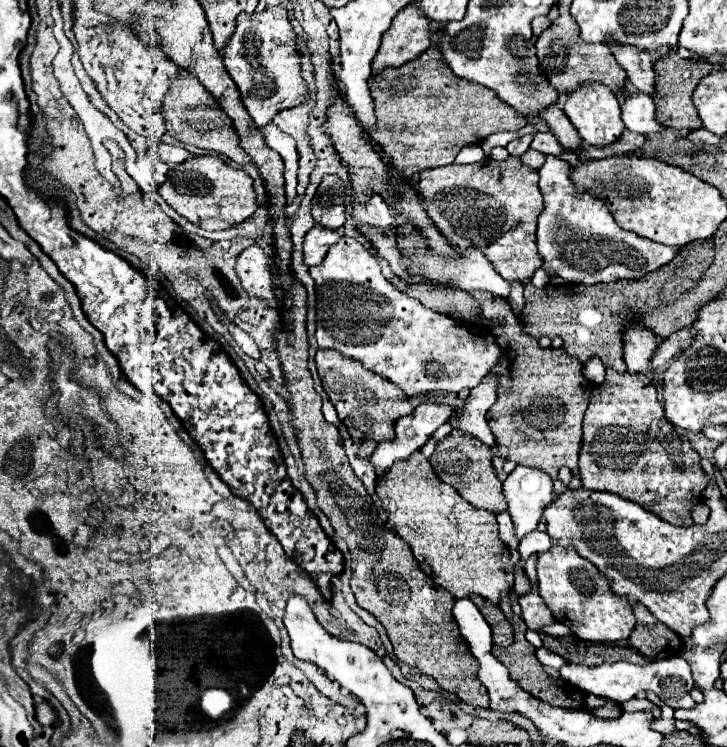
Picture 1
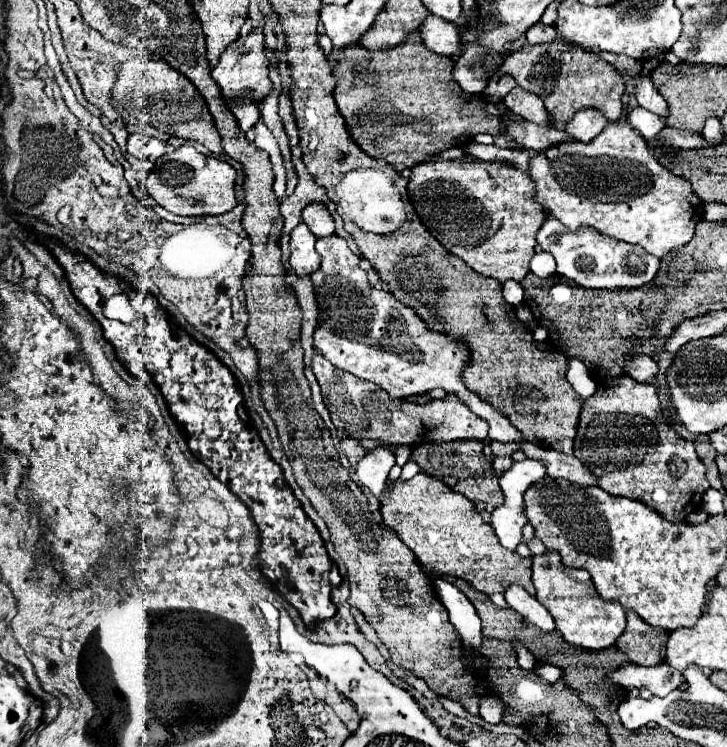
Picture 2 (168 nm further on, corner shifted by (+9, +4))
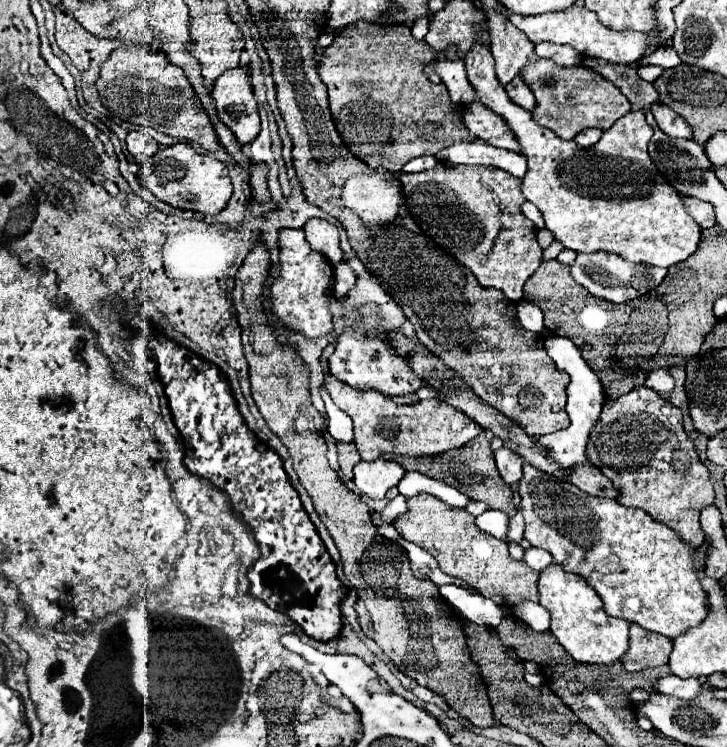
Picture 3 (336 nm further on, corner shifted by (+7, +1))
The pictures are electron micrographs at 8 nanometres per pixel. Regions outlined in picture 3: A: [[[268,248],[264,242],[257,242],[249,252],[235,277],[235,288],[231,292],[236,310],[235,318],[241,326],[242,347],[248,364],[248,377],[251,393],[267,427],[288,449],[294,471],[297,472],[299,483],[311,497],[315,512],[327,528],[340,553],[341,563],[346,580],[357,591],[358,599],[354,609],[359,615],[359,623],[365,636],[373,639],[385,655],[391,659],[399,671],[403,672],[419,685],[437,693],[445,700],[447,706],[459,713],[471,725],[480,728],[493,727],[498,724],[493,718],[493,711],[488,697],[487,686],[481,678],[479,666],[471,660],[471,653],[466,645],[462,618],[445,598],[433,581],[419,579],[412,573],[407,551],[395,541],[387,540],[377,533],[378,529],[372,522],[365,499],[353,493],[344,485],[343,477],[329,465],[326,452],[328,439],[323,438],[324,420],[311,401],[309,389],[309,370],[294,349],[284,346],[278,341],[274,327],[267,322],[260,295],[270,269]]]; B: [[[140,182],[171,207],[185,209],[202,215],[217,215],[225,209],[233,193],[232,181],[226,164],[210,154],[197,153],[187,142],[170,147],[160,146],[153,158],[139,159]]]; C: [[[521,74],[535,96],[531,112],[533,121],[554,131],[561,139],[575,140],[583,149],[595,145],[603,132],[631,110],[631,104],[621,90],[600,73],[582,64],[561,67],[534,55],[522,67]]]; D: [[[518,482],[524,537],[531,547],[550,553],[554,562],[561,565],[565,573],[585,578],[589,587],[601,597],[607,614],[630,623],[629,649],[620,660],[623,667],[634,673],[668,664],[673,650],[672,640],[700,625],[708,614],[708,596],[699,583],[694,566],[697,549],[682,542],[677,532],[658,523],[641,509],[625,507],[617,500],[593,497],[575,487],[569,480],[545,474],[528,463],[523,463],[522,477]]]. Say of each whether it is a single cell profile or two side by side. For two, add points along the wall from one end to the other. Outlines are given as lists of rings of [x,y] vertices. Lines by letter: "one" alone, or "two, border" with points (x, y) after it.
A: one
B: one
C: two, border (603, 131), (597, 127), (589, 127), (581, 131), (574, 139)
D: two, border (630, 624), (634, 622), (647, 630), (663, 634), (671, 640)

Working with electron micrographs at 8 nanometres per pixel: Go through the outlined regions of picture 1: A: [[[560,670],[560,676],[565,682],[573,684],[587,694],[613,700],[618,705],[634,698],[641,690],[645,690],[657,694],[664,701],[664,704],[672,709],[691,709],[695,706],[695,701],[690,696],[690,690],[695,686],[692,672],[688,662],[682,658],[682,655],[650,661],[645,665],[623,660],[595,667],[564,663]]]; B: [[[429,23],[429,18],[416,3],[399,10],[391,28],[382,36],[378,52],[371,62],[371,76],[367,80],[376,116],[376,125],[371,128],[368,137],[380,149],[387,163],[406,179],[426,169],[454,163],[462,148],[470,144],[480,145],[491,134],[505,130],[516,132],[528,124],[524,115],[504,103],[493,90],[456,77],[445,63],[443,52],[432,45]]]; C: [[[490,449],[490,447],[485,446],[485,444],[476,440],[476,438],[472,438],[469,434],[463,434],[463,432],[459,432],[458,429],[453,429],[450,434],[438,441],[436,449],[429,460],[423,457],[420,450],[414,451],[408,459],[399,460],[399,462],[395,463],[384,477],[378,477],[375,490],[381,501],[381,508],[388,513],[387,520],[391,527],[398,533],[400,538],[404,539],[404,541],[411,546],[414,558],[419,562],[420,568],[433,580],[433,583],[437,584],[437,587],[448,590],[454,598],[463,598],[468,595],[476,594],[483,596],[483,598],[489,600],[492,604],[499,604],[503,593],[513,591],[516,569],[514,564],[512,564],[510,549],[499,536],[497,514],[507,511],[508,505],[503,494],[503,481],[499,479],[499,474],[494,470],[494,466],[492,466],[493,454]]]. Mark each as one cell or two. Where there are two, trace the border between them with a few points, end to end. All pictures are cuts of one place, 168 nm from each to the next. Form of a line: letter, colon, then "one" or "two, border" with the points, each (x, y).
A: one
B: two, border (431, 45), (420, 55), (405, 63), (394, 66), (387, 65), (377, 73), (371, 74)
C: two, border (429, 460), (433, 471), (443, 481), (451, 485), (475, 507), (487, 509), (496, 515)

